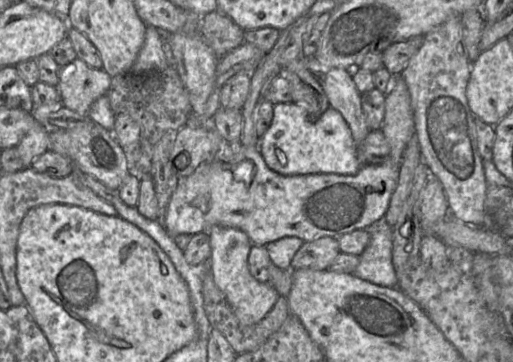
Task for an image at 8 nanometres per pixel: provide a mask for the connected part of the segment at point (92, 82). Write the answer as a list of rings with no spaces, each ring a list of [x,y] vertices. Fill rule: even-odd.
[[[76,58],[71,63],[59,66],[58,90],[61,103],[80,115],[87,115],[91,105],[106,95],[112,77],[102,68],[94,69]]]

